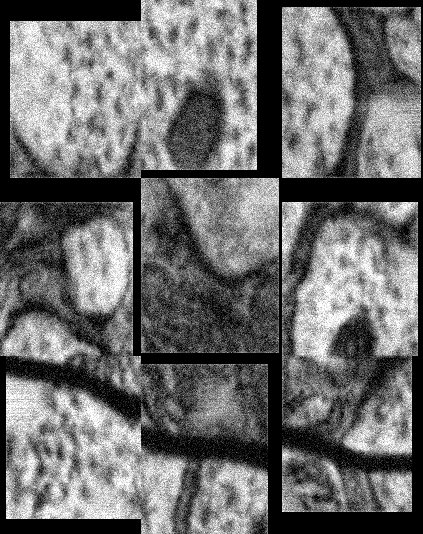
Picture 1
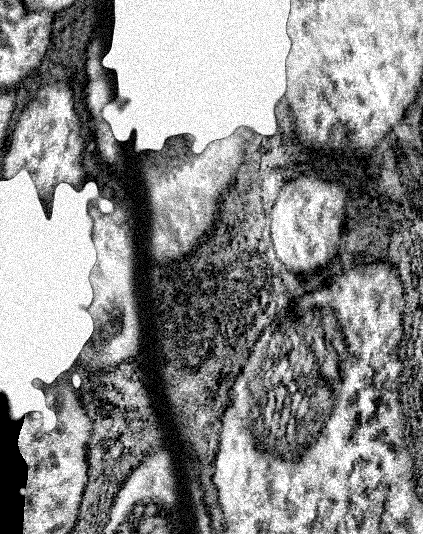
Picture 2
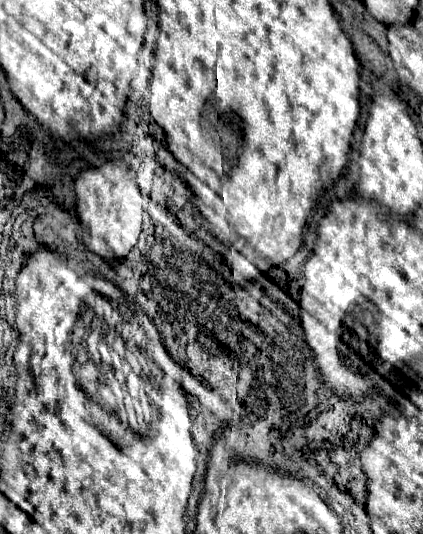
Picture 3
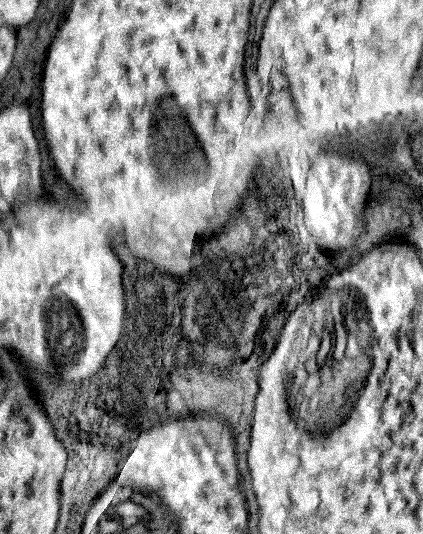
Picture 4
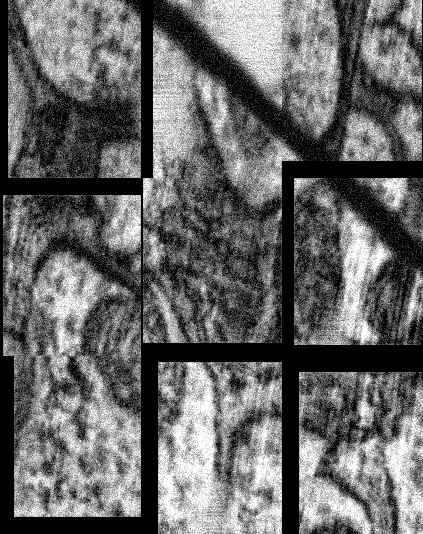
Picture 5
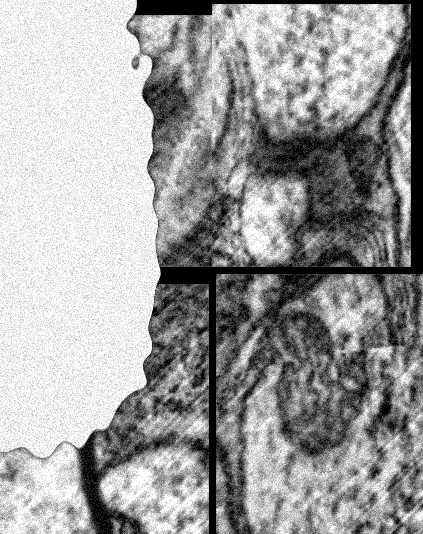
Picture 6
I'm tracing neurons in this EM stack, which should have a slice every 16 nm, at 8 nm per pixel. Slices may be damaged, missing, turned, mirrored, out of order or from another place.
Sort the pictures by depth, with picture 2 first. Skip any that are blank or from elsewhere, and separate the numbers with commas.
2, 3, 1, 4, 5, 6

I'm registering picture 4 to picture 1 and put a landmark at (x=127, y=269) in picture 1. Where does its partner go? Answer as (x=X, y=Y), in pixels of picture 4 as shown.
(x=303, y=206)

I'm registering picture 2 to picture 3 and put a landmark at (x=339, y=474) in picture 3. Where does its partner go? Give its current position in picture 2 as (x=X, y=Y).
(x=118, y=441)

